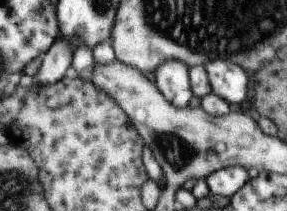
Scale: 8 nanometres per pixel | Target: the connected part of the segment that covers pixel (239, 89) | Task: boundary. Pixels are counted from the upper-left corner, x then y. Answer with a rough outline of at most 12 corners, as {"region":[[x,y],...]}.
{"region":[[226,59],[203,64],[211,92],[230,104],[248,94],[241,66]]}

